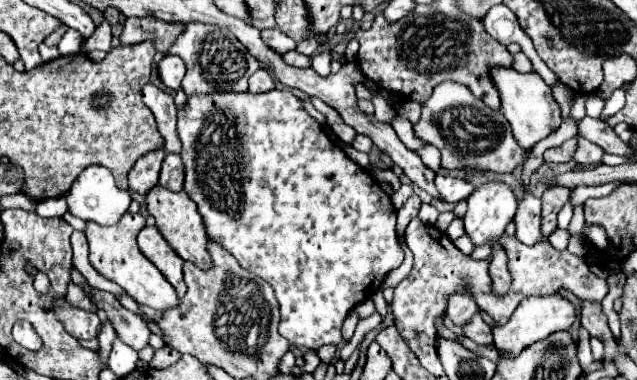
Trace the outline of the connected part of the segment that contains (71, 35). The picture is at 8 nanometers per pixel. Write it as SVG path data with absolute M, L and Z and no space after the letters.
M68 29L58 45L58 51L60 55L76 55L80 51L80 43L82 43L82 35L76 29Z

